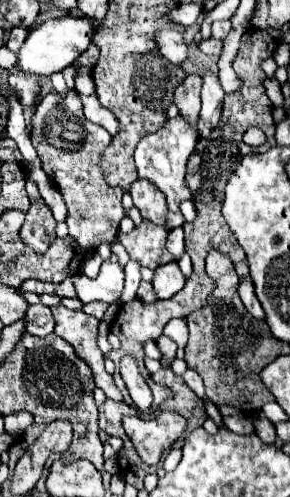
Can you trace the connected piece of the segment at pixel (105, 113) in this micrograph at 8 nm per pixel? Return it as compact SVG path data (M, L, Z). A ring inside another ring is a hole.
M80 95L80 101L84 105L84 115L88 121L102 125L110 135L116 135L116 131L118 131L116 117L108 109L100 107L96 95Z

